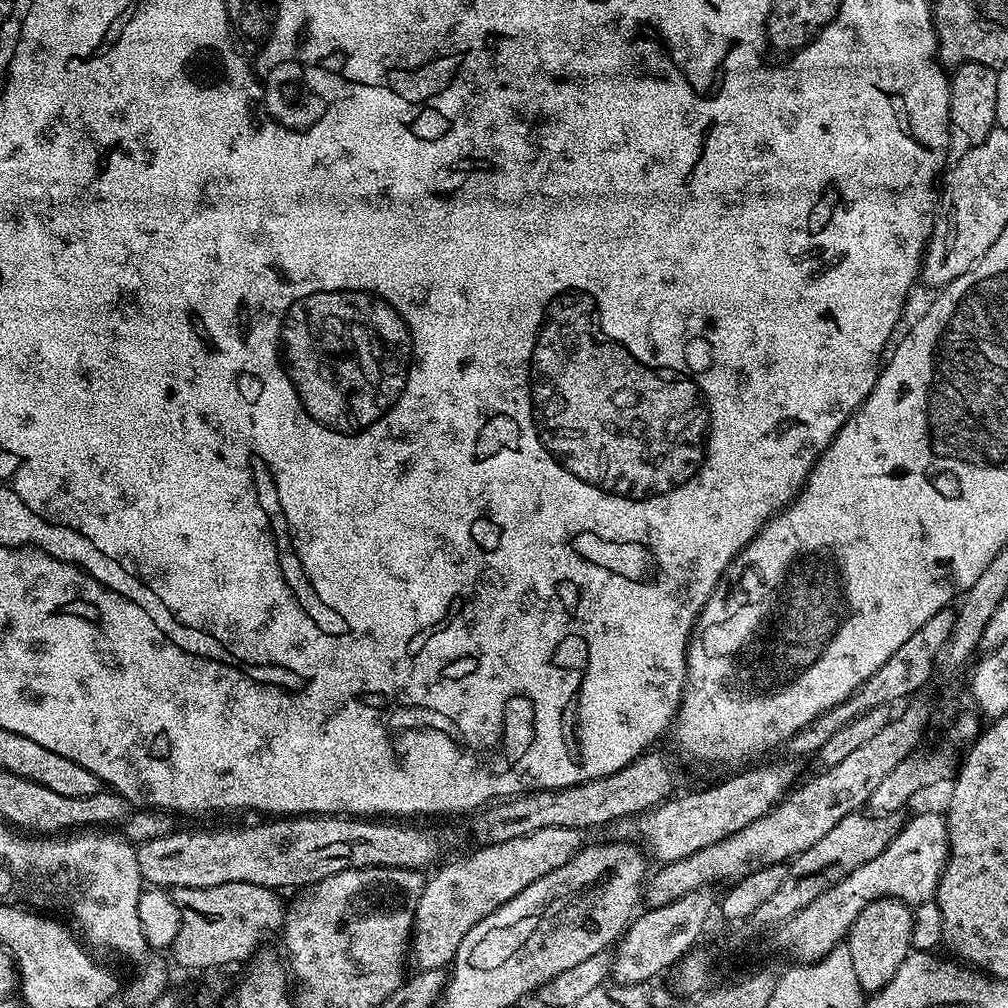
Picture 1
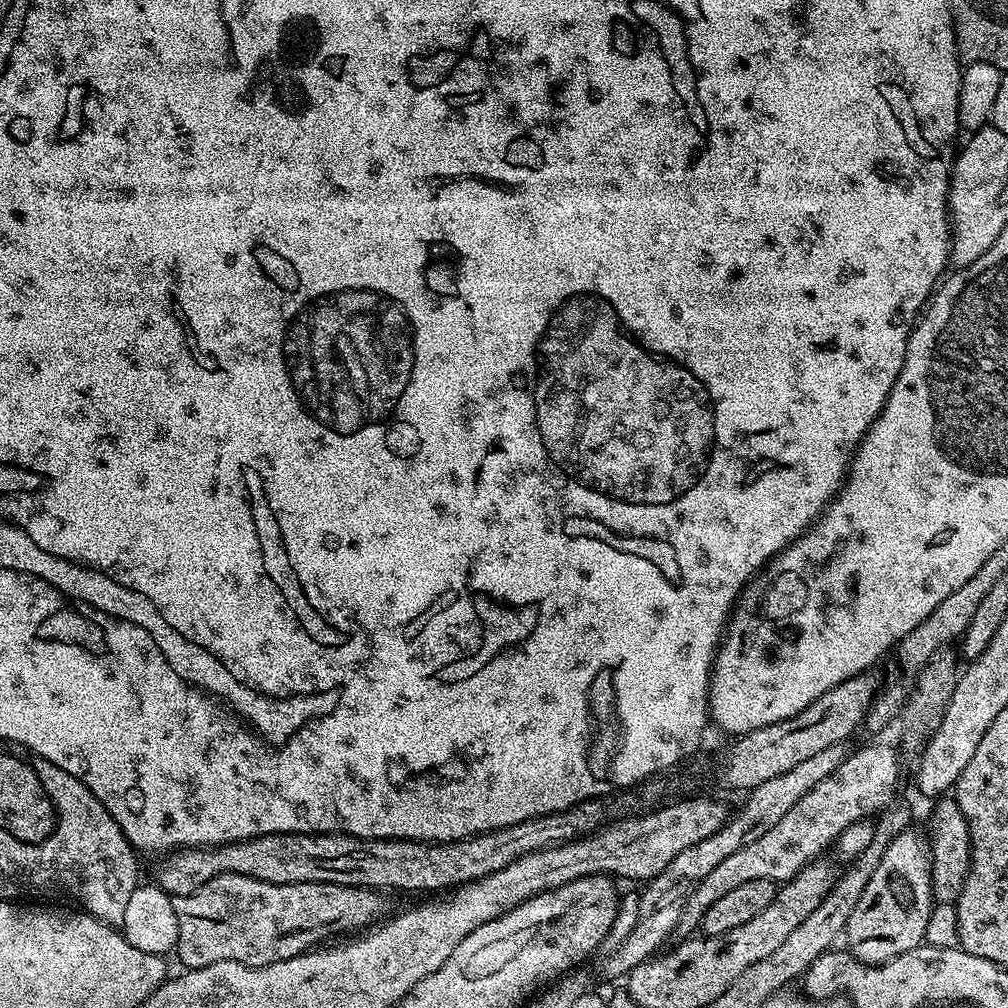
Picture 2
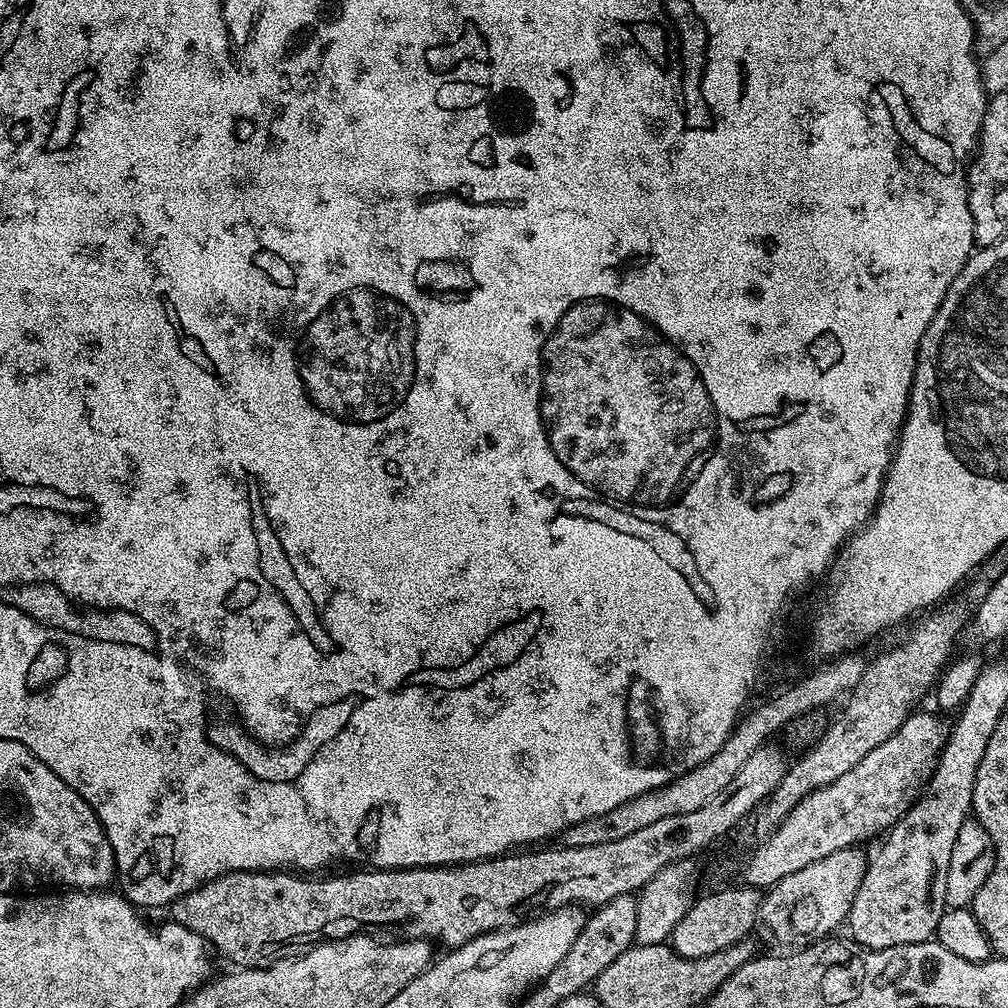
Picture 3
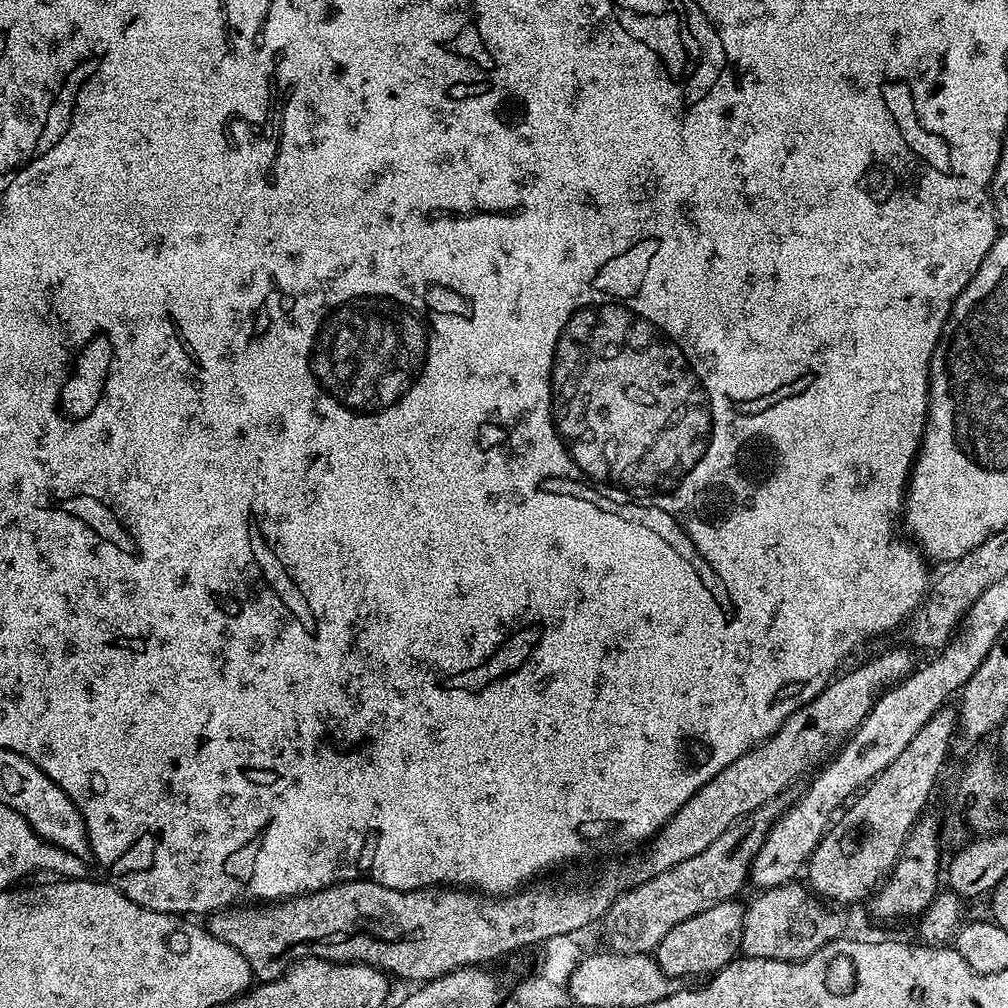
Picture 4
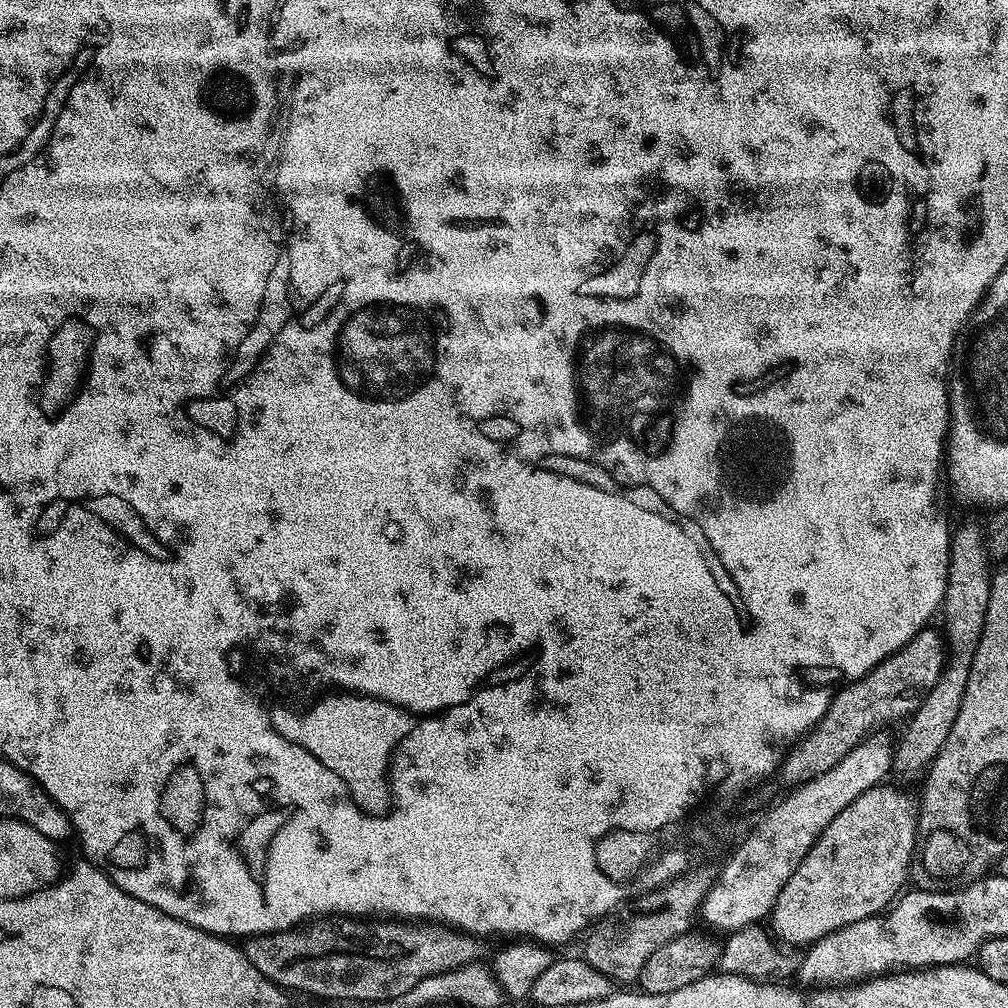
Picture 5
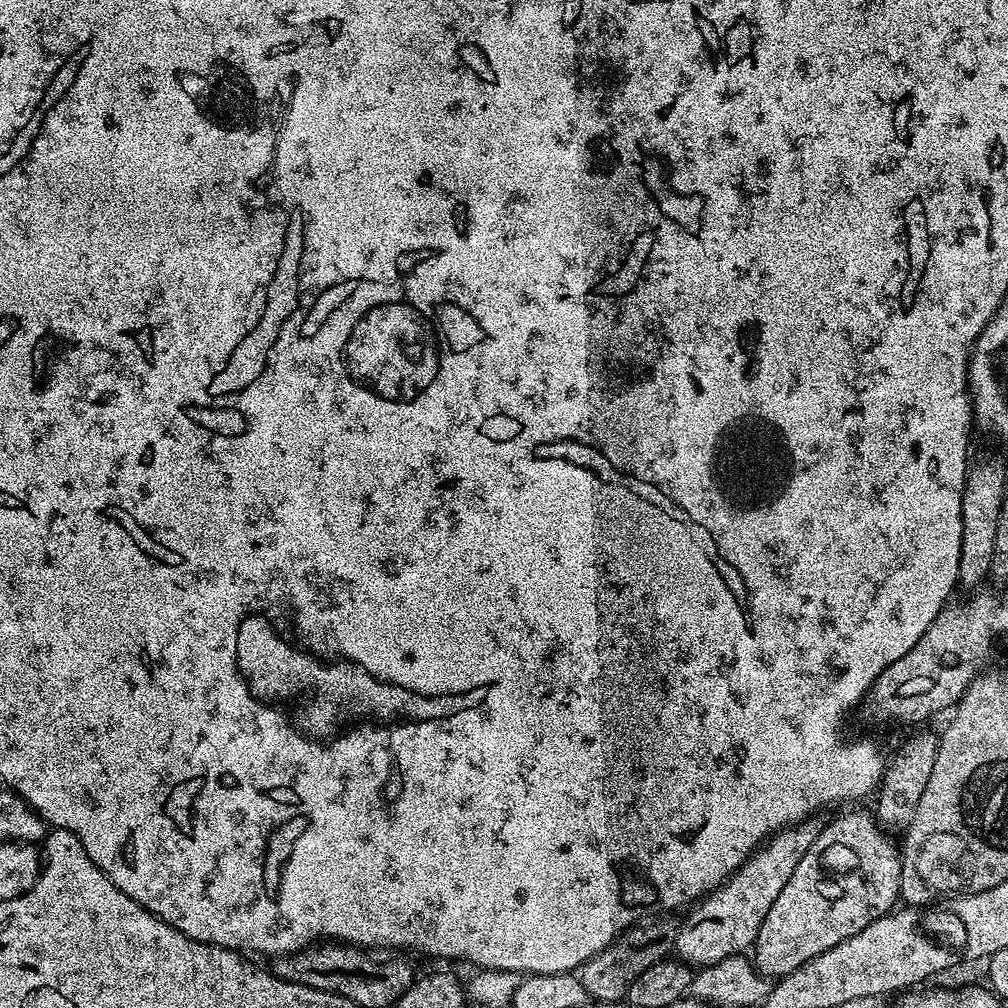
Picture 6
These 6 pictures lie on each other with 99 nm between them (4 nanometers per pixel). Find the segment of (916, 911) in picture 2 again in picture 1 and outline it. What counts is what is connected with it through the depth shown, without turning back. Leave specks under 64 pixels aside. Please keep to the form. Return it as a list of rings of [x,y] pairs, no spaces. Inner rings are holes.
[[[886,899],[870,902],[858,914],[848,931],[846,943],[850,950],[850,962],[854,962],[854,974],[858,974],[861,993],[875,994],[894,978],[898,966],[913,951],[913,909],[902,900]]]

